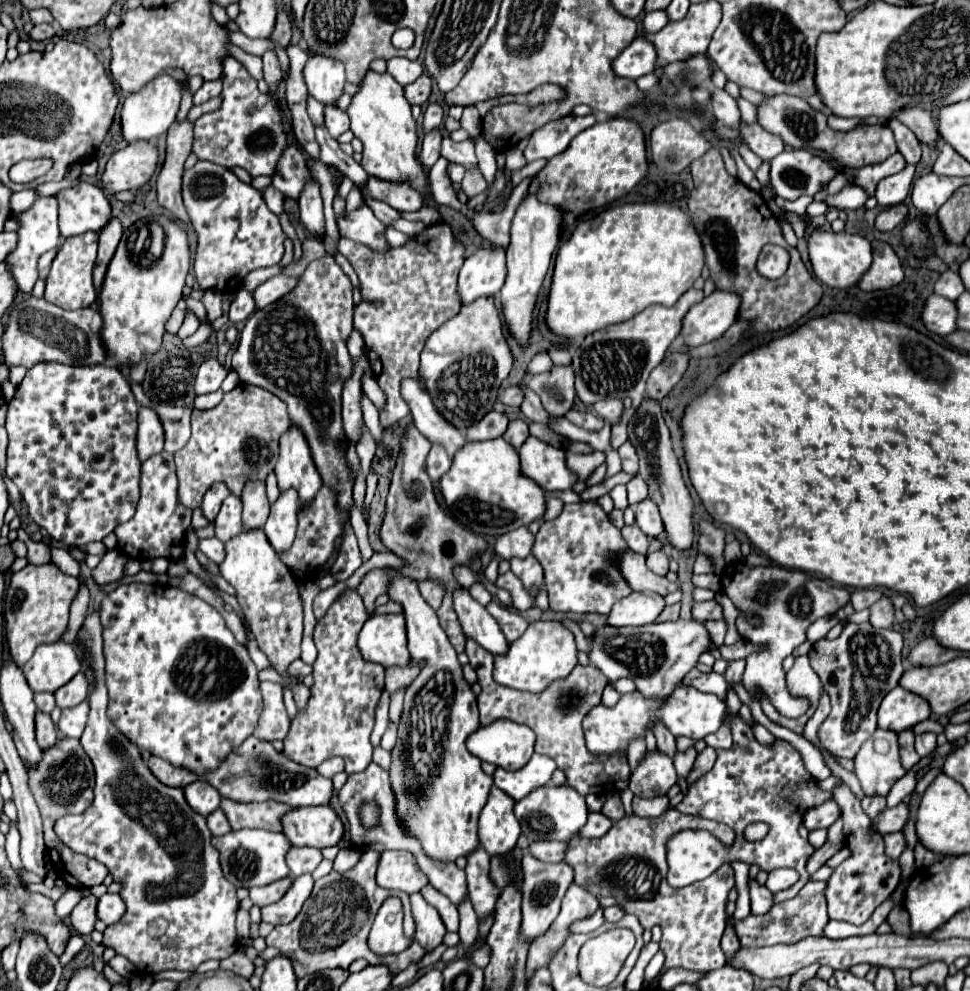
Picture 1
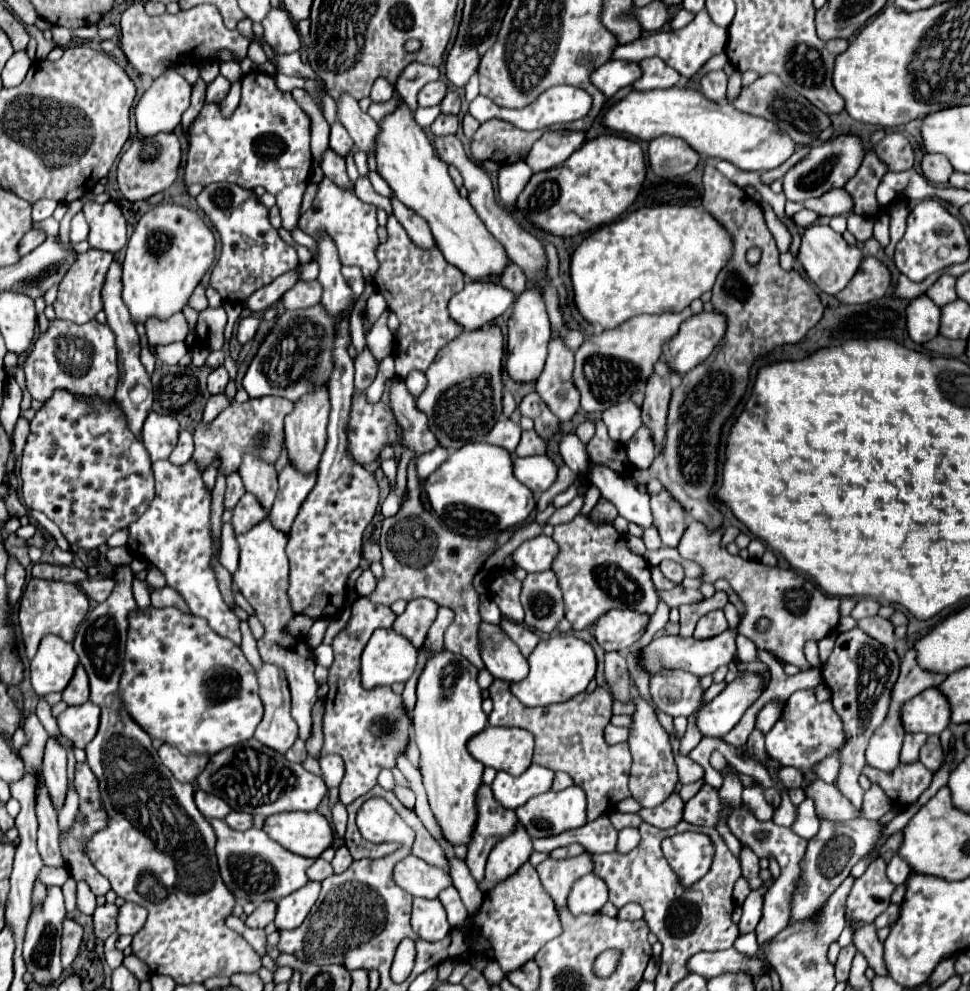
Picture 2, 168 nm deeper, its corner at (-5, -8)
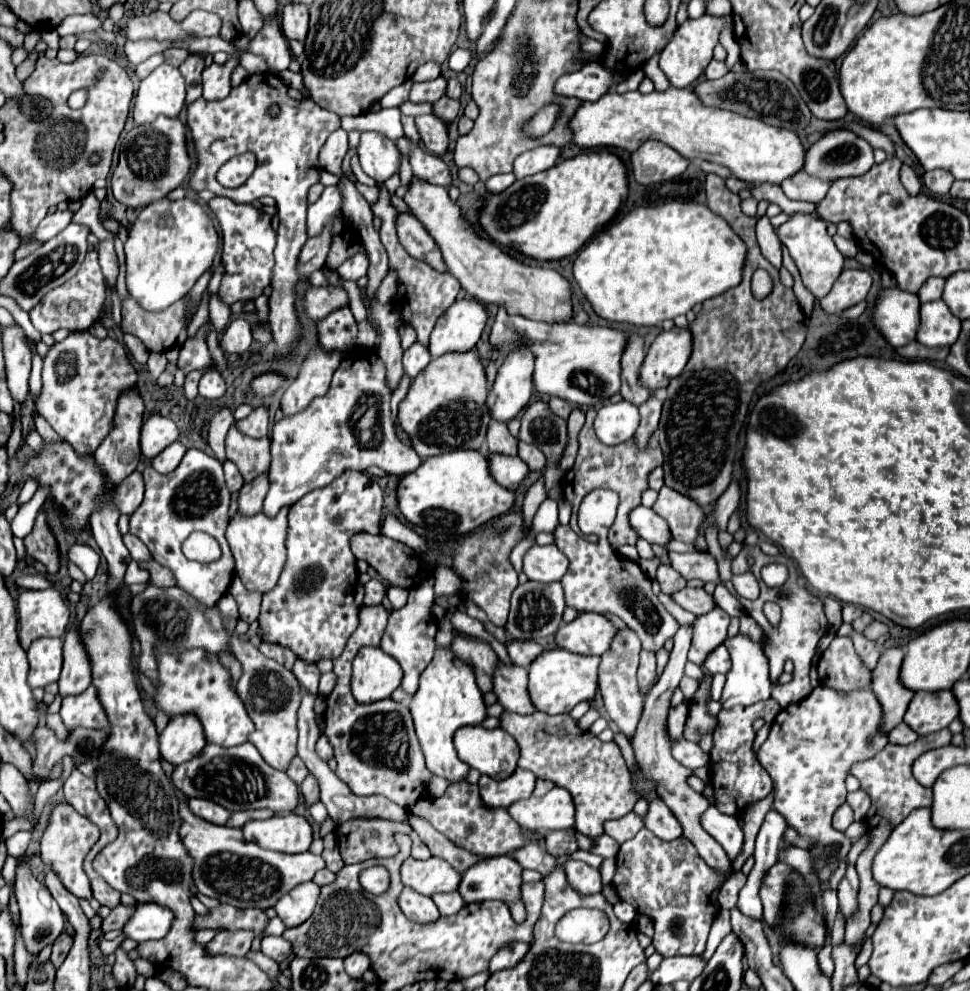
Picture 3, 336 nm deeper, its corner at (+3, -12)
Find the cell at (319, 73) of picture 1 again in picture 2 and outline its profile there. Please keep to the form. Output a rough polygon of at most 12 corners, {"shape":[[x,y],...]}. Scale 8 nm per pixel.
{"shape":[[348,93],[338,101],[338,121],[356,147],[374,155],[378,123]]}

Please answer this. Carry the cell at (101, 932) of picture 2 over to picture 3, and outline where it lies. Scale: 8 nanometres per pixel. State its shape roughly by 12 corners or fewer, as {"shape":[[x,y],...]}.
{"shape":[[118,905],[102,919],[102,933],[122,929],[134,907]]}

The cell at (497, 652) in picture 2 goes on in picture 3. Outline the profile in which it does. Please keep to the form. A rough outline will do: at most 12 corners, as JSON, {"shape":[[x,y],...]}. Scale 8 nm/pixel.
{"shape":[[498,661],[492,691],[512,713],[534,713],[528,671]]}

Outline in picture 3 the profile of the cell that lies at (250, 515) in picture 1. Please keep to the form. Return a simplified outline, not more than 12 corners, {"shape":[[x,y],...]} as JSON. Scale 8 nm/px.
{"shape":[[232,425],[226,455],[250,483],[270,469],[270,439]]}

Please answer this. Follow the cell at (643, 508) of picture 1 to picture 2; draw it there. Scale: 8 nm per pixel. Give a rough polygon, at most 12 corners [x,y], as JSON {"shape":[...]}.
{"shape":[[664,489],[650,499],[662,543],[678,547],[686,517]]}

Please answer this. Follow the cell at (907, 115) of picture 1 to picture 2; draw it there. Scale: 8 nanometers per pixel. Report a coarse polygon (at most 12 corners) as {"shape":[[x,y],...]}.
{"shape":[[924,155],[922,173],[932,183],[948,183],[950,161]]}

